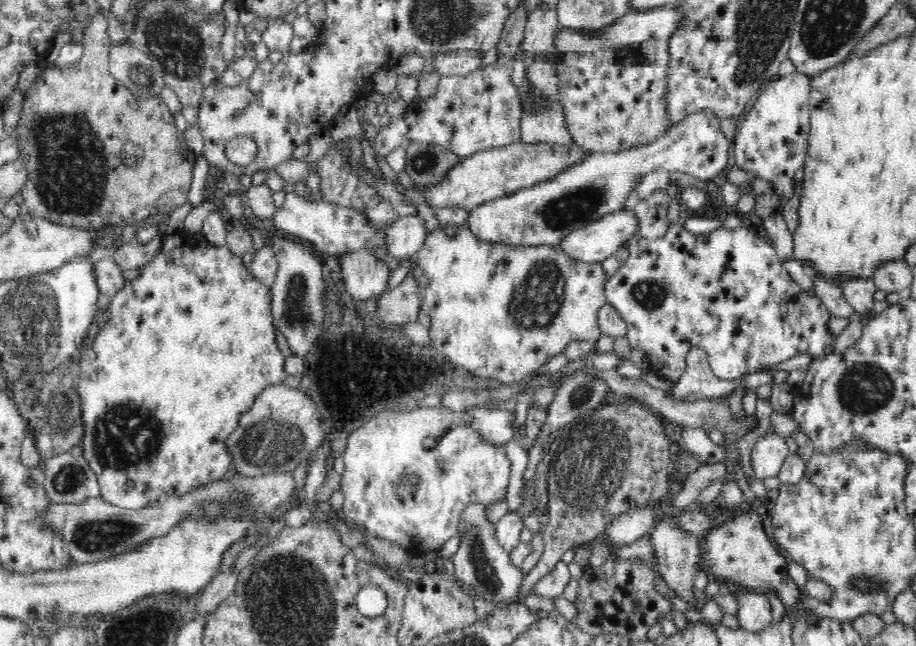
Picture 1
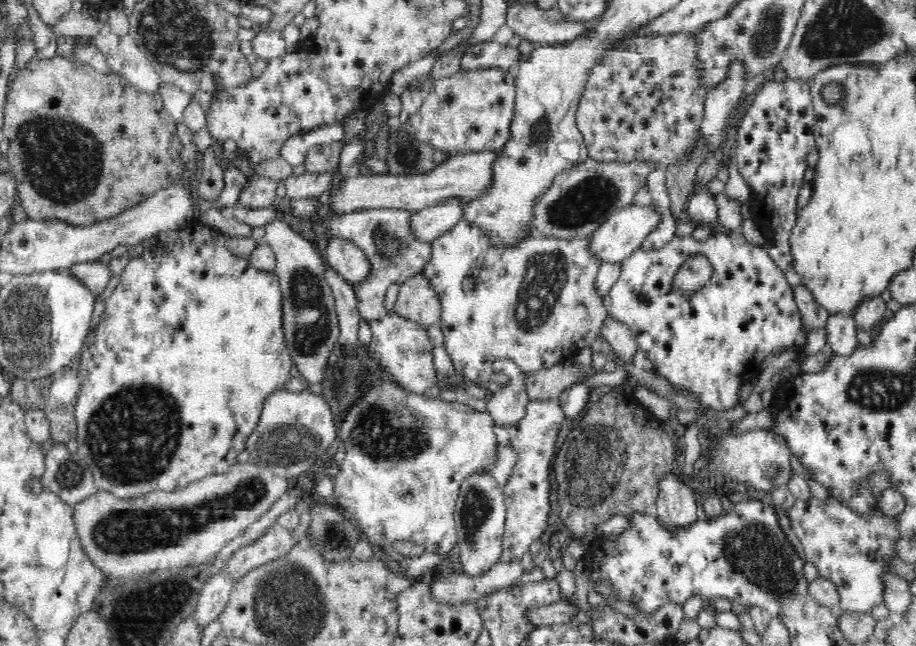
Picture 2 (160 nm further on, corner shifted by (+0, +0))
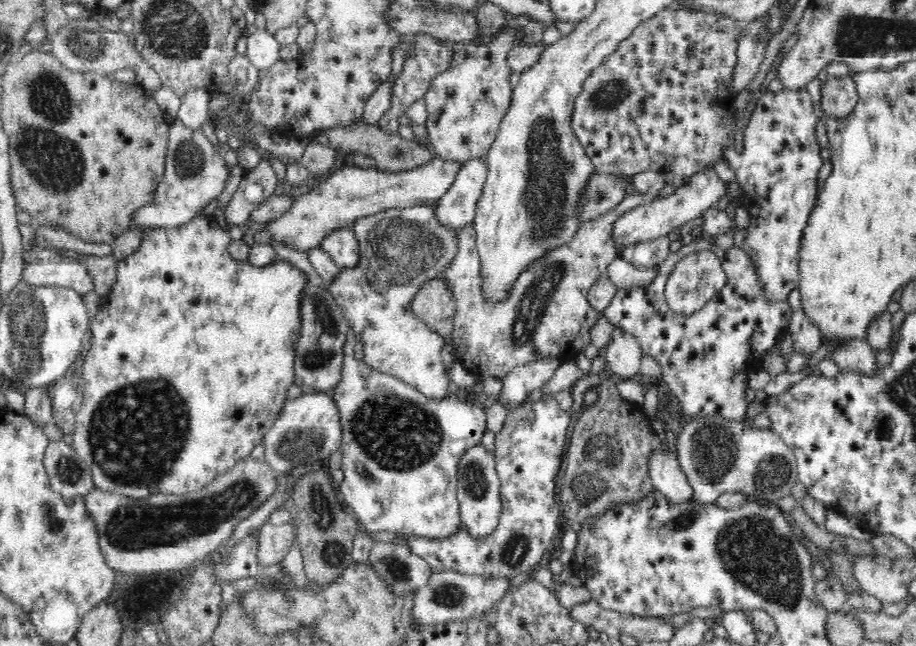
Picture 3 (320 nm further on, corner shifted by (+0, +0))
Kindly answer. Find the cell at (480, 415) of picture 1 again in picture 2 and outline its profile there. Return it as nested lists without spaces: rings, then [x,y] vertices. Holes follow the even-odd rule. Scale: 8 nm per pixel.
[[[498,359],[492,363],[494,372],[510,376],[510,382],[487,400],[486,412],[490,415],[494,428],[508,428],[514,431],[525,415],[529,400],[523,388],[526,376],[508,359]]]

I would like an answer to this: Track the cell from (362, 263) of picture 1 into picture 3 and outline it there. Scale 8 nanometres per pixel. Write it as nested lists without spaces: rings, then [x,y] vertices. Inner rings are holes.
[[[352,227],[340,228],[328,234],[320,246],[342,270],[356,269],[361,262],[359,242]]]

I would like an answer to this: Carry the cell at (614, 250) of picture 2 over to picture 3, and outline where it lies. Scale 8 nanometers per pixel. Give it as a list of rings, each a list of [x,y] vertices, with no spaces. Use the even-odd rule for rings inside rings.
[[[713,168],[703,169],[686,179],[687,183],[672,191],[672,194],[660,199],[650,199],[644,205],[625,210],[613,220],[611,237],[617,258],[622,256],[627,247],[631,248],[635,244],[646,243],[664,235],[675,235],[680,226],[700,217],[702,211],[716,205],[725,195],[726,184]]]

